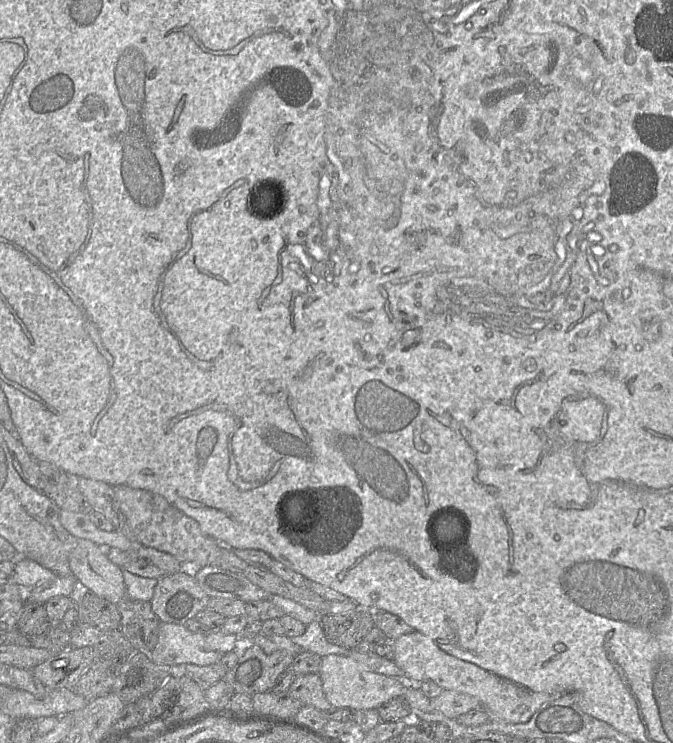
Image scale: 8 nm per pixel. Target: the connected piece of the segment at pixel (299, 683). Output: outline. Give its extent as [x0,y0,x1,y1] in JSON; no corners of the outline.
[289,673,332,711]

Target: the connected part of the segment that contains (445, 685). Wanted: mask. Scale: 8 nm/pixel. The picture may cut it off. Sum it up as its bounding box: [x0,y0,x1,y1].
[392,631,561,724]

